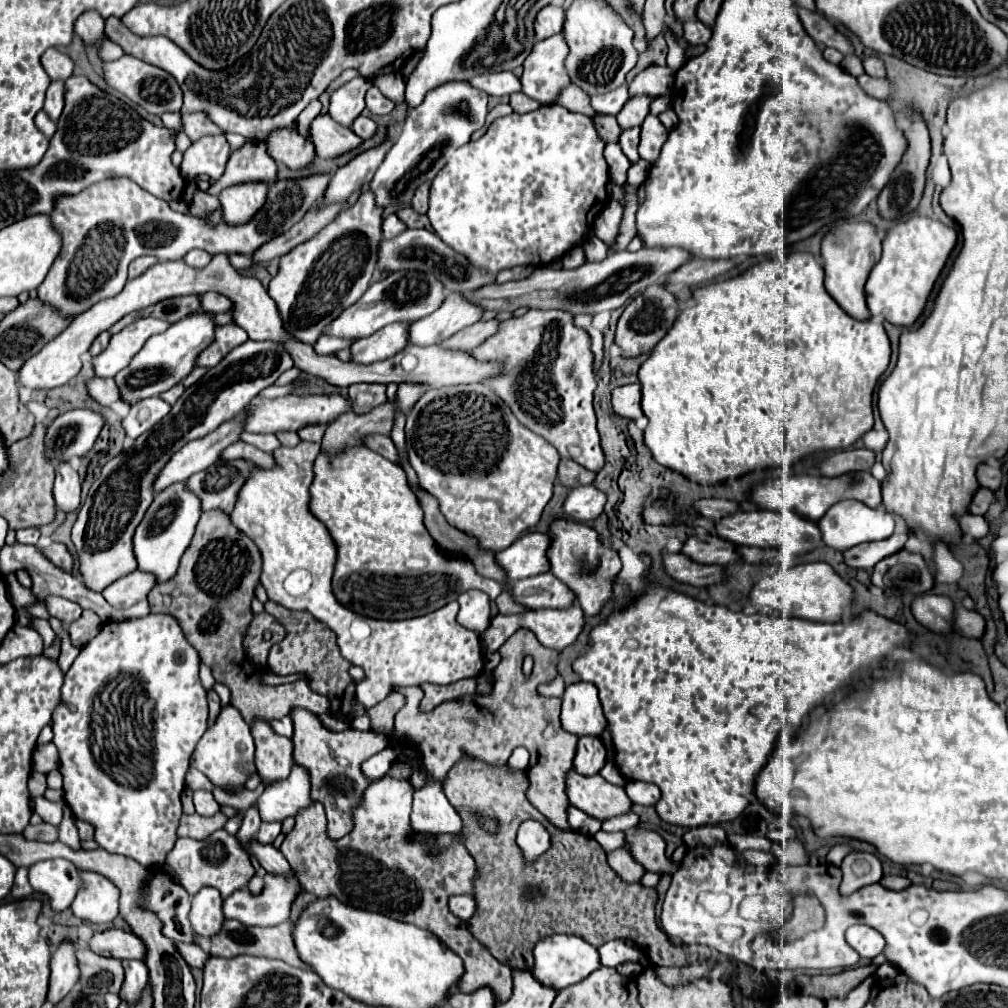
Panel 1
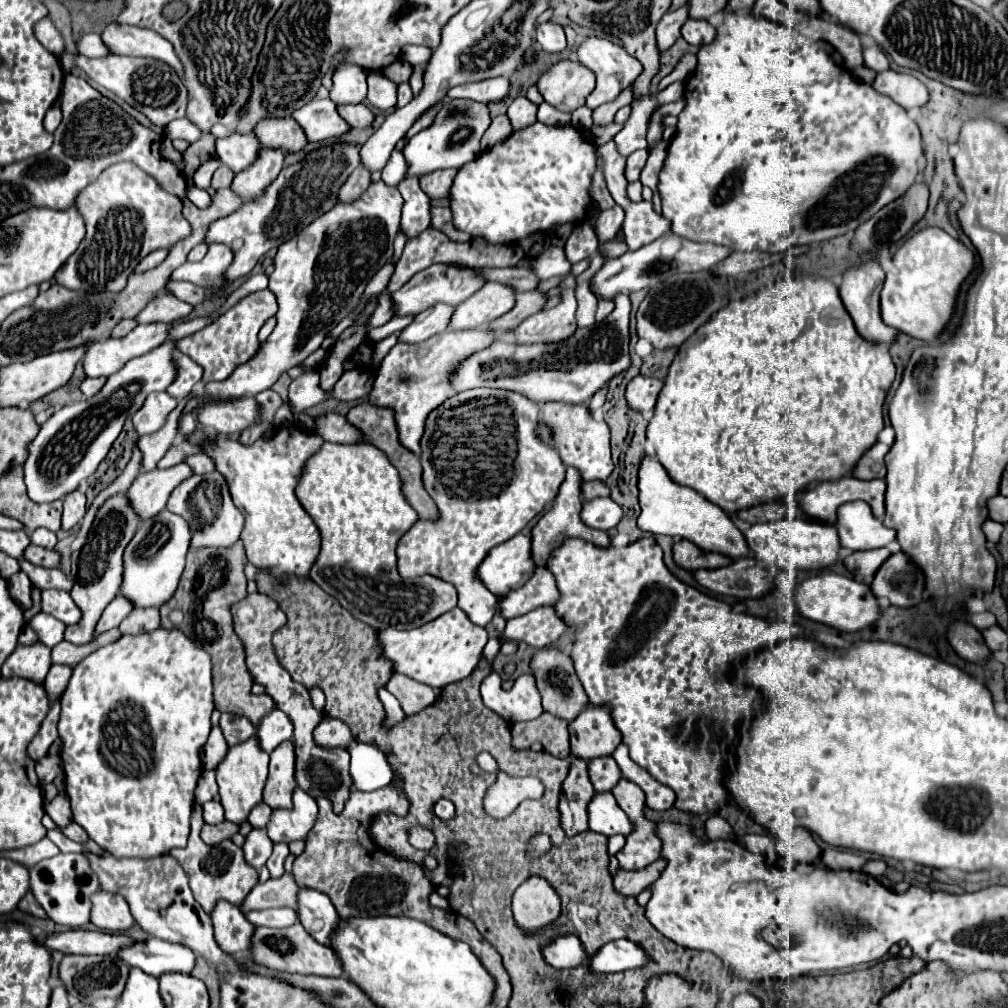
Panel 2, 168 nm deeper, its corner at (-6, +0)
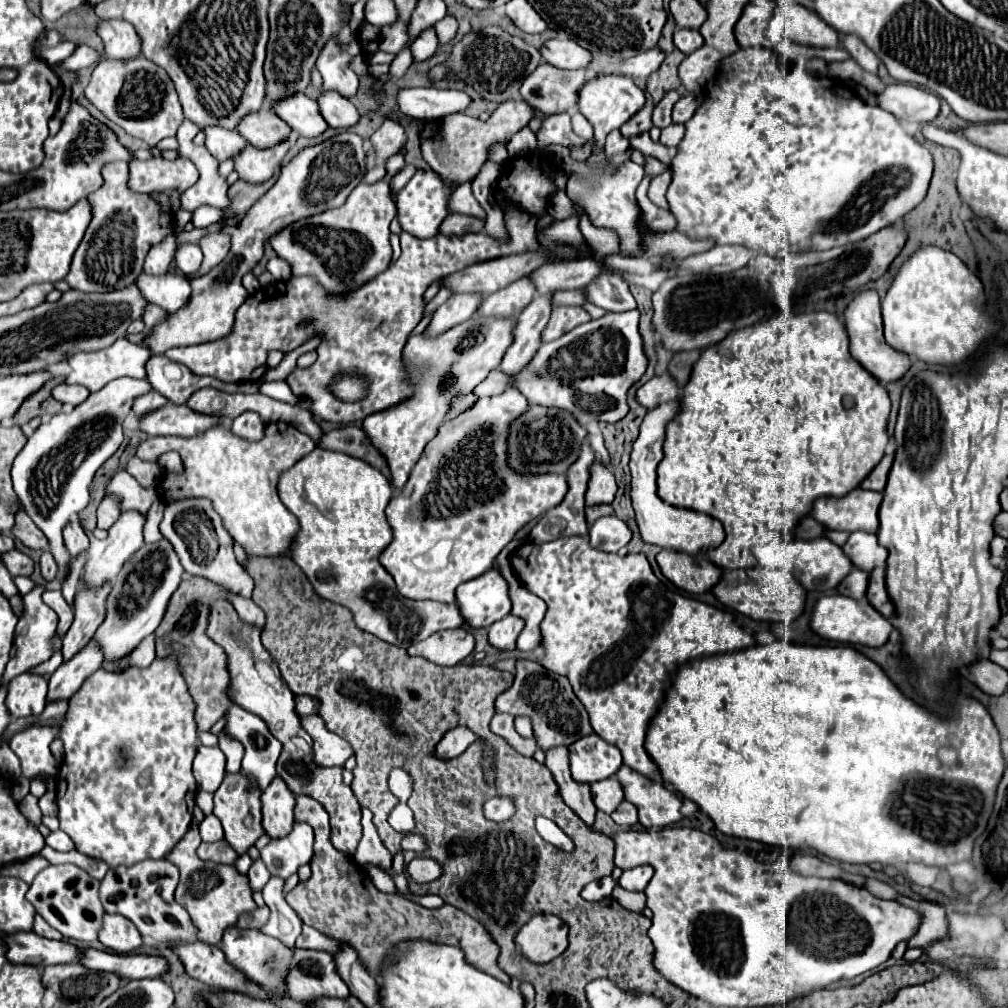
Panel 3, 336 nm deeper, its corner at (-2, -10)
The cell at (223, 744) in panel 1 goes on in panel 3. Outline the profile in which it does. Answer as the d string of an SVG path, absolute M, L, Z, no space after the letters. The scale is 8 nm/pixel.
M242 773L226 775L218 791L214 793L214 815L222 821L224 839L232 845L238 855L248 853L248 849L262 837L262 813L260 813L260 791L248 791L248 779Z

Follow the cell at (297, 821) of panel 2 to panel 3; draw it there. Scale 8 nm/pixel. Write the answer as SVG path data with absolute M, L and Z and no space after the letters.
M294 823L294 829L284 839L272 839L260 853L270 875L288 879L298 873L298 867L310 863L314 831L308 823Z

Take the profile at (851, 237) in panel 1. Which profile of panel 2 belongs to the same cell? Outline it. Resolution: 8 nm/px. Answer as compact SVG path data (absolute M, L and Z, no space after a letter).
M876 259L872 261L866 261L866 263L860 263L860 265L854 265L854 267L848 267L842 275L842 283L840 283L840 297L842 297L842 303L846 307L846 311L850 313L858 333L862 337L866 337L868 341L878 341L878 343L886 343L890 345L896 337L896 329L888 327L882 317L880 317L880 303L878 303L878 297L880 297L880 289L882 289L882 283L884 283L884 271L880 267L880 263Z

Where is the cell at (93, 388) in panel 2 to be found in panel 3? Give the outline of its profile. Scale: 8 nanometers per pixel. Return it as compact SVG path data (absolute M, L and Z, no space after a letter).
M60 383L52 389L52 395L56 401L60 403L70 403L70 405L80 405L88 395L90 391L84 389L82 385L68 385L68 383Z

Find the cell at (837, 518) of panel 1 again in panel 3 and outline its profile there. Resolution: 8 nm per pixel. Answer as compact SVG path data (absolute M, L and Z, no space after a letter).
M864 531L850 533L842 549L852 559L854 567L860 567L862 571L870 573L874 567L886 567L888 551L878 545L876 535L872 533L864 533Z

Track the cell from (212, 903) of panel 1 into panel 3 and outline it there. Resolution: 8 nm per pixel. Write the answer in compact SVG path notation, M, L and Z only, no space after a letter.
M230 927L222 939L222 951L226 953L228 963L232 963L248 981L260 983L260 987L264 987L268 995L272 995L272 991L276 991L276 995L288 995L288 989L284 987L284 975L288 973L292 947L286 947L278 939L268 937L256 929Z

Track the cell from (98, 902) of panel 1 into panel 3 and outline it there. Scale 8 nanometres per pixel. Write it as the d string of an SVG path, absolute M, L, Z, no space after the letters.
M104 915L104 925L98 935L98 941L116 953L132 953L142 945L142 937L136 931L136 925L122 915Z

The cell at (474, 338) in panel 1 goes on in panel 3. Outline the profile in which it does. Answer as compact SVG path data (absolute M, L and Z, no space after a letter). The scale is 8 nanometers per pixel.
M572 289L572 291L562 291L558 295L554 295L554 305L584 305L588 303L584 293L584 289Z

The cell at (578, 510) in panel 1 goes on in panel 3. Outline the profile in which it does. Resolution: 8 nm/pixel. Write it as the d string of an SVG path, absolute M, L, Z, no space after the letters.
M616 515L600 517L590 527L590 545L606 553L618 553L622 547L630 543L630 539L632 539L630 527Z

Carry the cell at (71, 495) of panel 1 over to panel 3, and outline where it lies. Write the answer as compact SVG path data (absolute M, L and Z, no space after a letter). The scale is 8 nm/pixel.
M74 519L72 523L66 525L66 529L64 529L64 543L66 543L66 549L68 549L68 553L70 553L72 557L78 557L80 553L88 551L90 539L88 539L86 533L82 531L78 519Z

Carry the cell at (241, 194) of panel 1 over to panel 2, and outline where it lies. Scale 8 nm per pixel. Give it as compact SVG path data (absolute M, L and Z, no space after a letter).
M262 147L258 159L244 171L240 171L230 189L242 199L242 201L256 201L264 195L264 189L278 177L282 169L284 153L280 149L266 149Z

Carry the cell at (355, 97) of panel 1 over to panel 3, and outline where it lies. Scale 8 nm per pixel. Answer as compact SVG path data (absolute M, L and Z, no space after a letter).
M332 37L326 45L324 51L320 53L316 67L322 73L324 79L324 89L336 89L344 97L354 97L358 91L358 75L350 67L350 61L362 53L360 41L352 39L346 45L336 43L336 37Z

